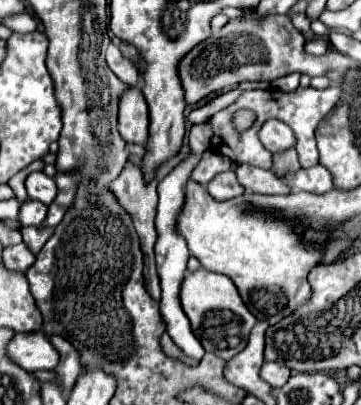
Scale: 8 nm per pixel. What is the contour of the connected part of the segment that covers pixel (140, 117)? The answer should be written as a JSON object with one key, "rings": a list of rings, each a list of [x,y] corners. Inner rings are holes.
{"rings":[[[130,87],[120,101],[118,129],[126,143],[146,145],[148,141],[148,105],[138,87]]]}

